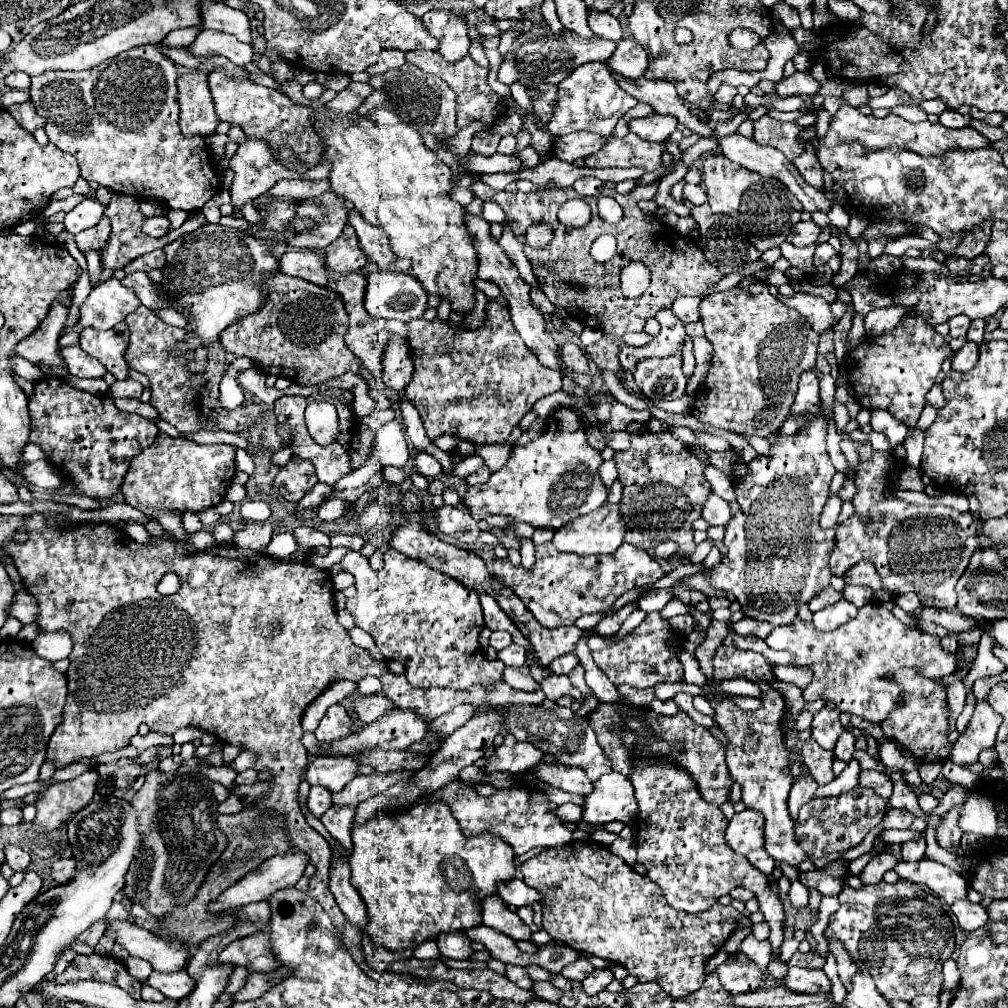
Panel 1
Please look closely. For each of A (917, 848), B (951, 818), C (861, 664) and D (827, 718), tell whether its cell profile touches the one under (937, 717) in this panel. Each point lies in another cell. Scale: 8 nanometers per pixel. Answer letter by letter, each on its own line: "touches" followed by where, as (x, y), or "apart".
A: apart
B: apart
C: touches (902, 688)
D: apart

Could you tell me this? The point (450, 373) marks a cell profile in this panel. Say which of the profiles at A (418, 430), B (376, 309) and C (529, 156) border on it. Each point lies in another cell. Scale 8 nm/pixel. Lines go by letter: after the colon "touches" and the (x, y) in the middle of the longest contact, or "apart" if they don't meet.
A: touches (419, 416)
B: touches (414, 318)
C: apart

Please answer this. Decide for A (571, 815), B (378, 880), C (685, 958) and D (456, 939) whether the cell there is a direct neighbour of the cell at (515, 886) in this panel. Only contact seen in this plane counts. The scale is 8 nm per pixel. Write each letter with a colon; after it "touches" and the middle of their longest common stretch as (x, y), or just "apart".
A: apart
B: touches (503, 882)
C: touches (534, 888)
D: apart

